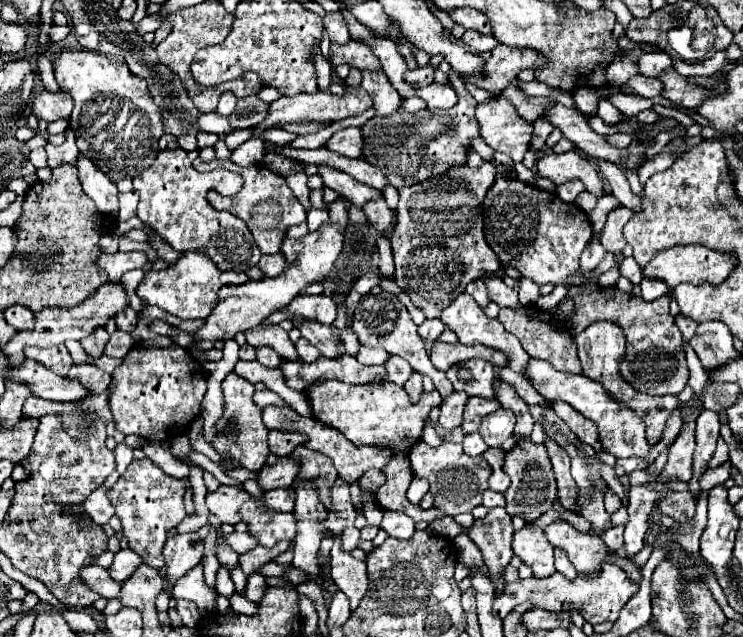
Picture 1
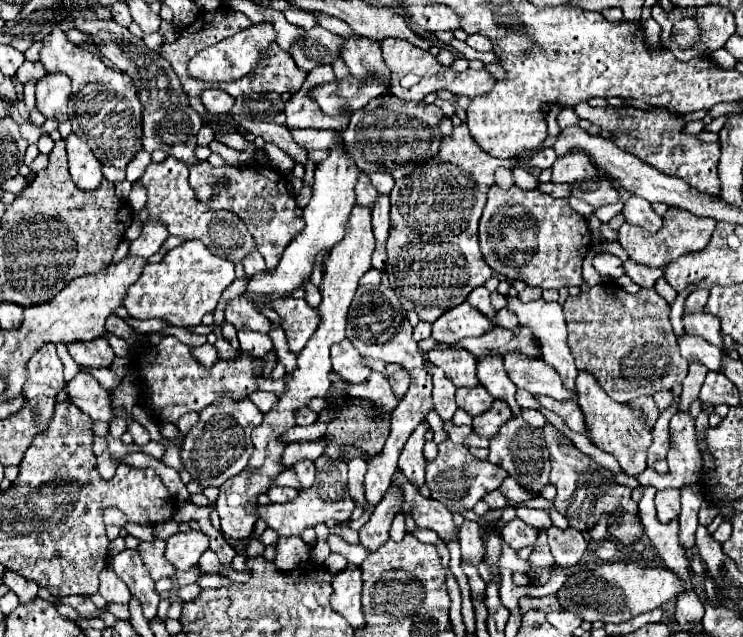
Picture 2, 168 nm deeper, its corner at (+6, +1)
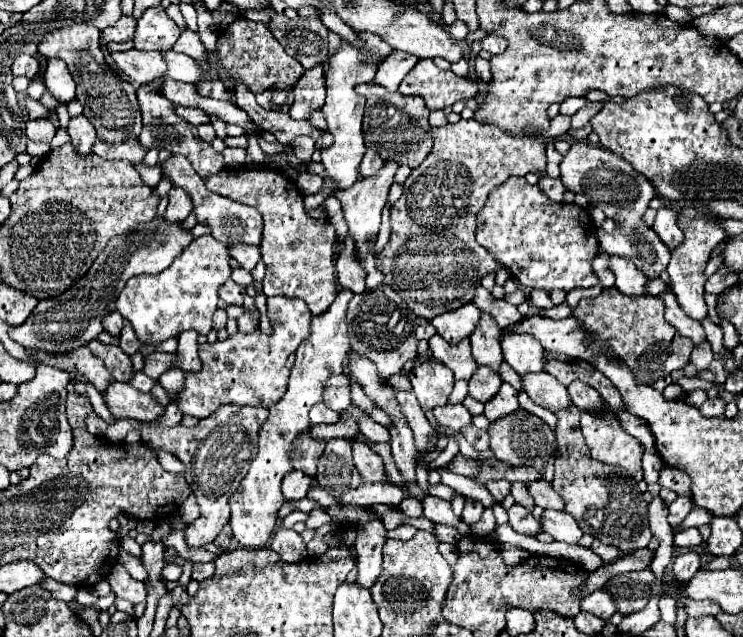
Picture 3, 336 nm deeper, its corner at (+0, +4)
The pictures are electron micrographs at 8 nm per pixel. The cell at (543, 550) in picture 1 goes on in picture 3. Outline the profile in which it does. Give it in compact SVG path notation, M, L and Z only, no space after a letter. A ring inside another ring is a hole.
M514 504L508 510L510 516L510 526L518 532L518 534L526 534L526 536L534 536L540 532L540 522L532 516L532 512L528 512L526 508Z

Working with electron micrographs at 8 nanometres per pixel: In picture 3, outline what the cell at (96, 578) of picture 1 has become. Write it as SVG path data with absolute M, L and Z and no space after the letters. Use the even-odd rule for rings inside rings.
M118 562L114 570L108 574L108 584L112 586L112 592L124 600L130 600L132 604L146 600L146 588L142 582L130 578L126 568Z

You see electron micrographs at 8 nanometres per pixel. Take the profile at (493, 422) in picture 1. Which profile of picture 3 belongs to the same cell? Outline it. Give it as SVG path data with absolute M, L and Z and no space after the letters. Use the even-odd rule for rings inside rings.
M502 384L498 394L486 402L486 408L484 408L484 416L490 420L490 422L496 422L504 416L508 416L510 412L518 410L518 392L510 386L510 384Z

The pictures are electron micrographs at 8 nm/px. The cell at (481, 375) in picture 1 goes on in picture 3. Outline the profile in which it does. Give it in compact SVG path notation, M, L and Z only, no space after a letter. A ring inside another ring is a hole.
M436 334L428 342L430 342L430 352L434 360L446 364L454 372L456 380L470 380L474 376L474 370L478 370L478 364L474 362L472 352L470 352L468 338L460 340L458 344L448 344L444 342L444 338Z

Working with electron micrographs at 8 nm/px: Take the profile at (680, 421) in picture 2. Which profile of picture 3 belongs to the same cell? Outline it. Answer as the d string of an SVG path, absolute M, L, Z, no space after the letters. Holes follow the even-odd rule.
M714 398L714 400L706 400L700 406L700 414L702 416L722 416L724 408L726 408L726 402L720 400L720 398Z

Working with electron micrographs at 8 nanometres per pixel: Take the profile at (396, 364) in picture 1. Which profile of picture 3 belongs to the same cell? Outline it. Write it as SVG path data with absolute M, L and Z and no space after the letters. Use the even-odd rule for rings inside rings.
M398 390L396 398L400 402L400 410L404 412L404 416L406 416L408 424L410 424L410 428L414 432L416 448L420 452L426 452L426 448L428 448L428 436L432 432L432 426L430 426L428 418L424 416L424 412L422 412L414 392L412 390Z

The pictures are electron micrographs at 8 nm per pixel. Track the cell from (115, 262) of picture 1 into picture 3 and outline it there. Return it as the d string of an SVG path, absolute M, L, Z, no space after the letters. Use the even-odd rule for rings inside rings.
M172 188L168 194L168 208L166 208L166 222L184 222L192 212L192 200L182 188Z

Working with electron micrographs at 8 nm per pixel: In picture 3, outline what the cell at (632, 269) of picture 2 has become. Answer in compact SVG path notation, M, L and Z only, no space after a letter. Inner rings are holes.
M574 142L560 164L560 180L568 190L576 194L586 194L588 202L594 208L600 208L608 218L618 222L616 232L600 238L600 248L604 252L630 258L638 266L638 270L642 270L642 274L646 274L646 278L650 280L658 278L666 270L670 262L670 250L664 246L658 234L642 222L642 214L648 202L656 196L654 186L648 182L646 176L638 174L628 162L608 152L606 148L590 146L586 142Z

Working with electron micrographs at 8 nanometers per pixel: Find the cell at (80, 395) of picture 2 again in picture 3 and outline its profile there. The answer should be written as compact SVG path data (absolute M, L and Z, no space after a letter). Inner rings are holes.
M118 380L110 382L102 398L104 398L106 408L116 420L136 418L136 420L150 422L164 412L164 408L154 398L150 398L150 394L142 394L134 390L130 384L118 382Z

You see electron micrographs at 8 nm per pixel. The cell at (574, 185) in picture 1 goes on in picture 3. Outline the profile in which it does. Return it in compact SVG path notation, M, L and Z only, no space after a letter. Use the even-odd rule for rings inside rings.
M544 176L544 178L538 180L538 186L546 192L546 196L548 196L550 200L562 202L564 192L566 192L566 186L562 186L560 178L548 178L548 176Z

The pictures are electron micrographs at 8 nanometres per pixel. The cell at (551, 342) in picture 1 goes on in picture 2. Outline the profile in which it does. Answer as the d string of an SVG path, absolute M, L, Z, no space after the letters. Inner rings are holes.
M500 309L500 311L498 311L498 319L496 319L496 325L500 325L500 327L506 327L506 329L512 329L512 331L520 327L516 313L512 313L510 309Z

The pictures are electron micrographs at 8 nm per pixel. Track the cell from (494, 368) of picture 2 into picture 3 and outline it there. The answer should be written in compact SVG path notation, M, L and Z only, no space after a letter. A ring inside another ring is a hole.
M482 314L480 324L476 326L474 334L470 334L472 356L478 364L490 366L494 372L500 374L500 364L504 362L504 358L502 358L502 348L498 338L502 338L502 330L488 314Z

